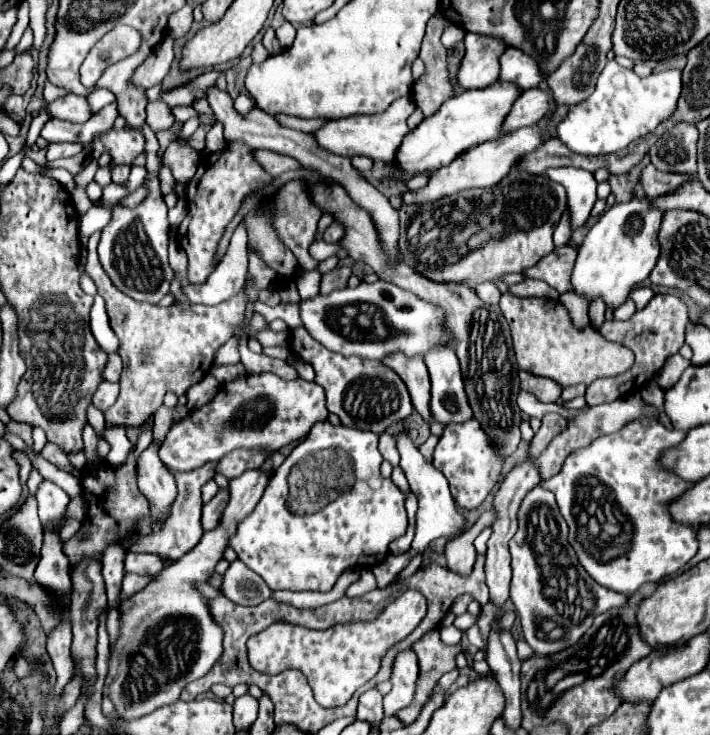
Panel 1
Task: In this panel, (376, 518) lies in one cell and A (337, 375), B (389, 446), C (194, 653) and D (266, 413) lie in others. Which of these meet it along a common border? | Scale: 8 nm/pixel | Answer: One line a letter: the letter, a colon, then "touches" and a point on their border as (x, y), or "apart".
A: touches (360, 429)
B: touches (379, 449)
C: touches (249, 513)
D: touches (313, 425)

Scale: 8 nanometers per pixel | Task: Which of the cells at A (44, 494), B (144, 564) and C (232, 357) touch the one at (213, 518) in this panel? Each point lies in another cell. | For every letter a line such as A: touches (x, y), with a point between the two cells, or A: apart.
A: apart
B: apart
C: apart

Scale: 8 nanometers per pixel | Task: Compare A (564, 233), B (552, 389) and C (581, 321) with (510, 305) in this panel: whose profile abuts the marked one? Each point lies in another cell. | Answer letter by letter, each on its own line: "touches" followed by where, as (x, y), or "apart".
A: apart
B: touches (542, 376)
C: touches (571, 316)

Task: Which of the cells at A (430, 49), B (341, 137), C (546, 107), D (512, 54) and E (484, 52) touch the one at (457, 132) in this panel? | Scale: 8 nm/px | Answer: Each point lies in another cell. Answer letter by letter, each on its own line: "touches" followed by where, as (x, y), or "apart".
A: touches (439, 107)
B: touches (400, 146)
C: touches (508, 112)
D: touches (511, 82)
E: touches (483, 87)

